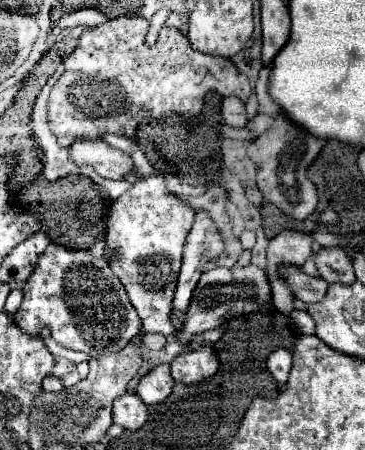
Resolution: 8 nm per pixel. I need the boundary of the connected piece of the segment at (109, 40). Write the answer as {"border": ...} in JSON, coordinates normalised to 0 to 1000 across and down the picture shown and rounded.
{"border":[[[310,40],[310,44],[293,44],[282,58],[238,62],[238,67],[227,71],[227,80],[222,80],[216,93],[211,93],[211,107],[178,129],[178,169],[167,169],[167,173],[156,178],[156,187],[145,191],[145,204],[140,204],[140,213],[134,213],[134,236],[129,236],[129,271],[134,271],[134,284],[145,289],[145,298],[151,298],[151,307],[156,307],[156,316],[162,316],[167,324],[200,320],[211,307],[255,307],[255,302],[282,302],[282,298],[293,298],[293,293],[364,302],[364,298],[370,298],[370,284],[375,284],[375,280],[386,276],[386,267],[397,267],[397,262],[441,267],[441,262],[479,258],[479,253],[529,262],[529,258],[540,258],[540,253],[551,249],[556,213],[562,213],[562,204],[573,204],[573,200],[595,200],[605,213],[649,213],[649,218],[660,218],[660,222],[677,222],[677,218],[682,218],[688,191],[682,191],[682,200],[677,200],[677,169],[660,164],[622,129],[567,124],[567,120],[556,120],[556,116],[545,116],[545,111],[529,111],[523,98],[518,98],[518,89],[512,89],[512,80],[501,80],[485,62],[458,62],[458,58],[441,62],[441,76],[436,76],[430,93],[425,93],[414,107],[403,107],[403,102],[392,98],[392,93],[397,93],[403,62],[408,62],[408,53],[403,53],[403,44],[392,44],[392,40]]]}

